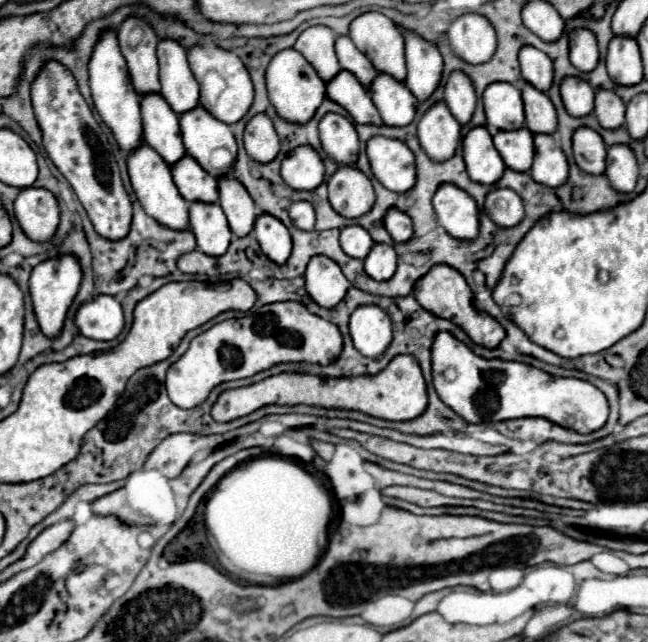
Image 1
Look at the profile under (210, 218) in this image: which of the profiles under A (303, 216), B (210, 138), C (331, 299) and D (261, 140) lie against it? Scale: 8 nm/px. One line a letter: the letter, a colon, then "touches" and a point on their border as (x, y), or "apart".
A: apart
B: apart
C: apart
D: apart

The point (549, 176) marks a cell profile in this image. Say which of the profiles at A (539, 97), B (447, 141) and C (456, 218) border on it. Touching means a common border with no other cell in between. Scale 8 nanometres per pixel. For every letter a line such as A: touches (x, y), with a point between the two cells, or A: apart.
A: touches (544, 132)
B: apart
C: apart

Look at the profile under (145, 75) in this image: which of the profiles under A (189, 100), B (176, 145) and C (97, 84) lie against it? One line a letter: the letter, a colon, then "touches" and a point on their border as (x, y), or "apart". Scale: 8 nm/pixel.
A: touches (157, 66)
B: touches (150, 91)
C: touches (126, 65)

